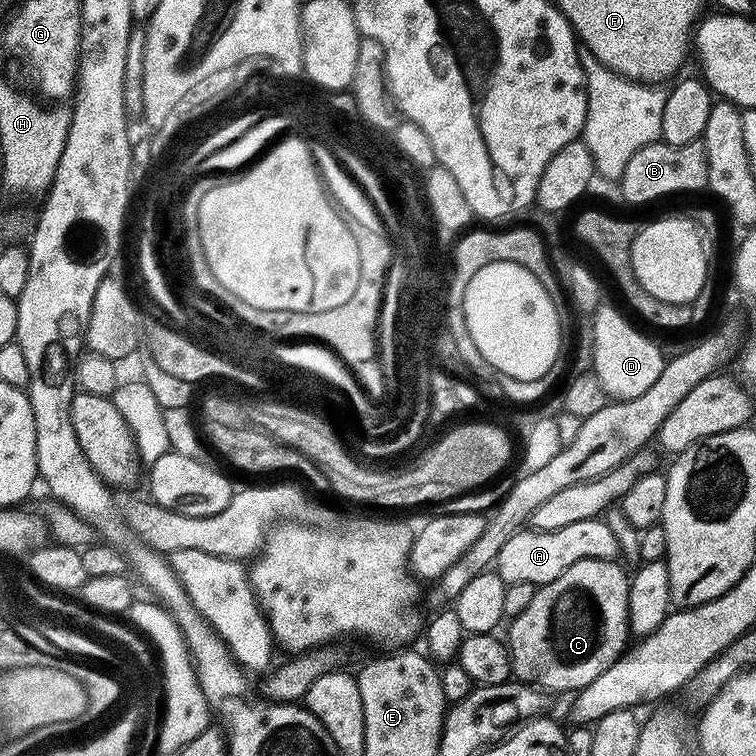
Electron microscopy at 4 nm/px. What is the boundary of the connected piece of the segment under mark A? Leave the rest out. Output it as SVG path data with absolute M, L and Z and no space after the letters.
M603 519L583 520L582 522L570 522L570 526L562 526L562 530L521 530L515 532L502 546L494 561L494 568L501 579L508 584L514 582L530 582L537 586L554 582L558 574L562 574L574 562L594 558L598 562L611 560L619 553L618 542L614 534Z

